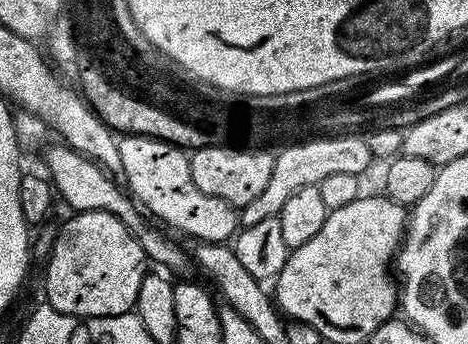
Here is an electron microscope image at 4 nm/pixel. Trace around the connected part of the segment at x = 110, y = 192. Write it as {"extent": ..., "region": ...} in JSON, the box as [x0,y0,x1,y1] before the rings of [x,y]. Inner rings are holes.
{"extent":[44,143,190,271],"region":[[[56,143],[56,146],[45,155],[44,161],[48,164],[46,170],[59,200],[65,201],[69,205],[69,210],[85,213],[86,211],[106,211],[114,215],[135,238],[139,240],[139,245],[144,251],[144,256],[153,264],[158,263],[168,266],[173,271],[179,271],[190,263],[189,254],[170,238],[166,237],[160,231],[154,231],[148,227],[144,218],[140,217],[141,210],[123,188],[115,185],[113,178],[104,172],[103,167],[95,165],[88,157],[83,157],[78,151],[69,149],[63,143]],[[137,209],[137,210],[136,210]],[[140,212],[140,213],[139,213]]]}

